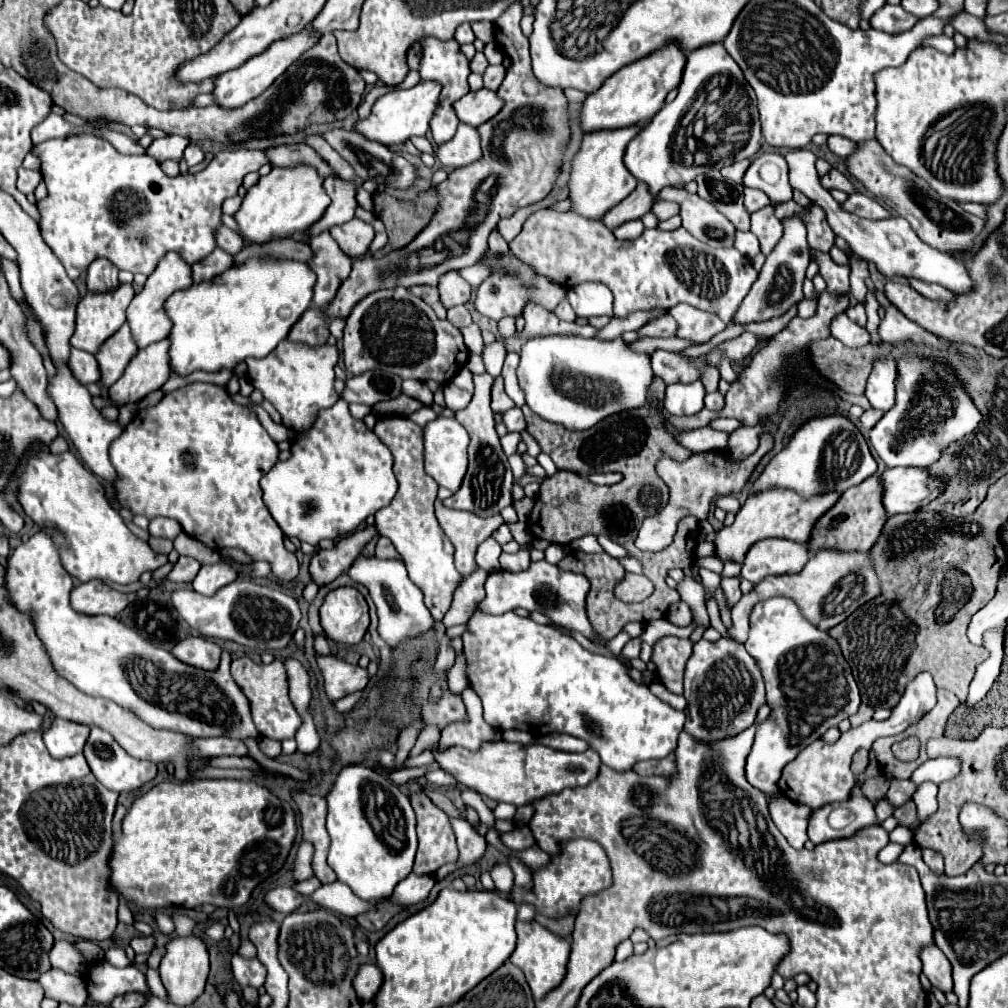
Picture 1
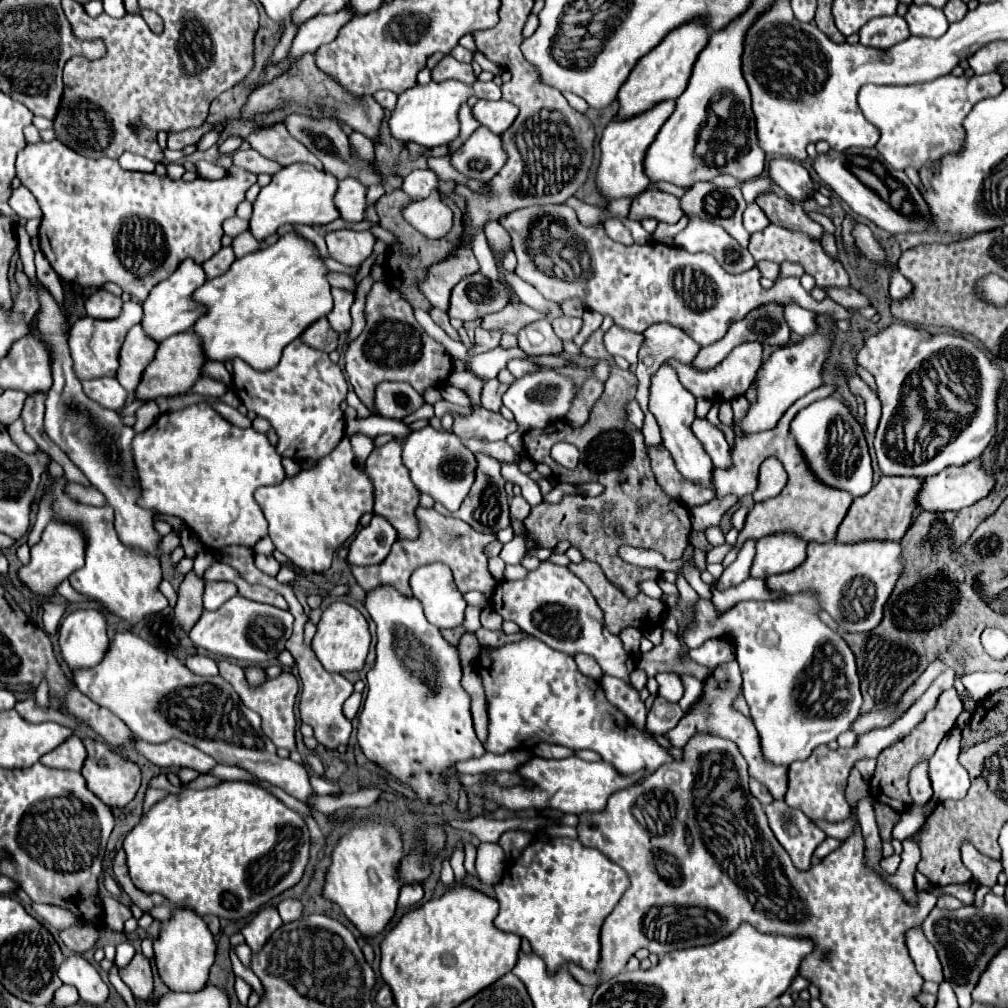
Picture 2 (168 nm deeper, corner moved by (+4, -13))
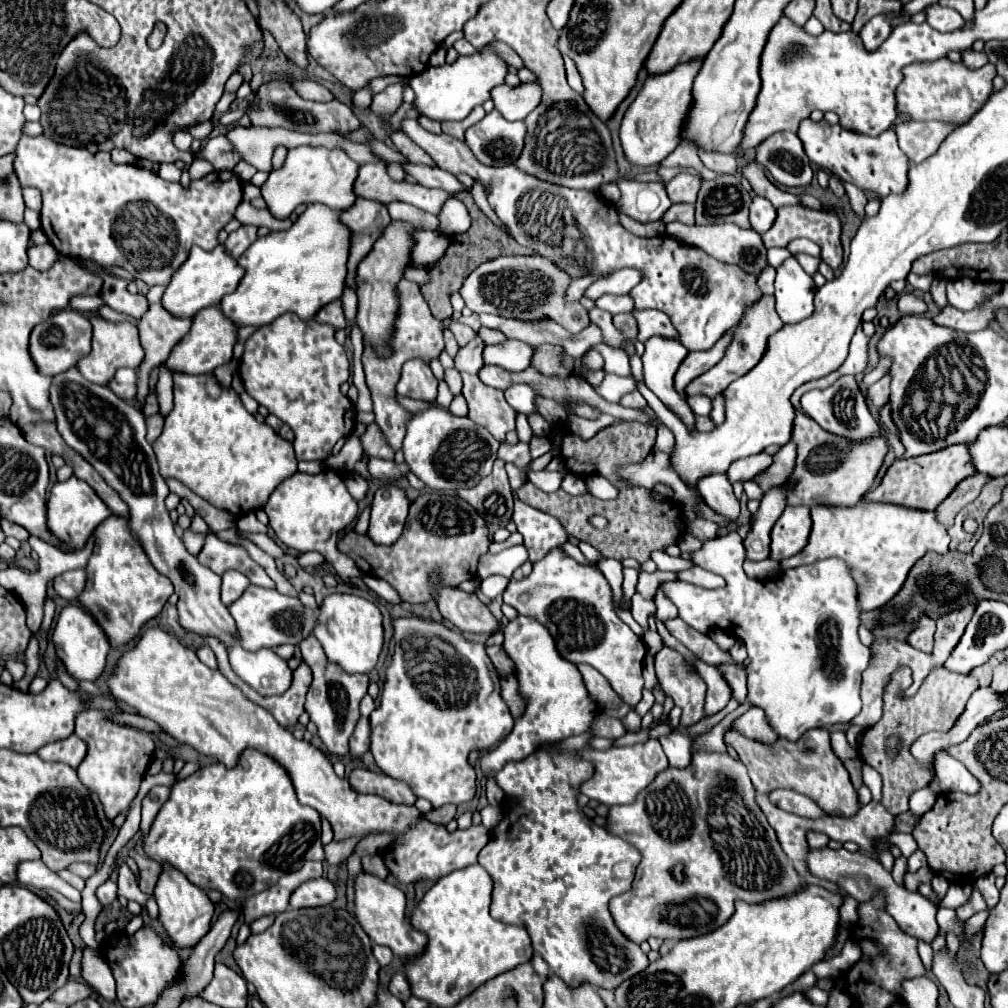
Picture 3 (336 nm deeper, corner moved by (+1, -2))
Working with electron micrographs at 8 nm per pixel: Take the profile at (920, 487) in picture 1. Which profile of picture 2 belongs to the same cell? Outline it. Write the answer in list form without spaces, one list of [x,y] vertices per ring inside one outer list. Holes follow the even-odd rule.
[[[973,460],[965,466],[957,466],[957,468],[945,468],[939,474],[927,476],[917,492],[915,504],[921,512],[957,512],[965,506],[975,504],[977,500],[981,500],[983,496],[989,494],[989,490],[993,488],[993,478],[981,470],[979,460]]]

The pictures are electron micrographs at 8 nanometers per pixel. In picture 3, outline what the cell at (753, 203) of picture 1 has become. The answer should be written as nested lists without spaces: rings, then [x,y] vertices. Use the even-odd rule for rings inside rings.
[[[754,197],[752,205],[750,205],[750,225],[756,233],[766,233],[772,223],[776,219],[776,209],[768,199],[762,197]]]

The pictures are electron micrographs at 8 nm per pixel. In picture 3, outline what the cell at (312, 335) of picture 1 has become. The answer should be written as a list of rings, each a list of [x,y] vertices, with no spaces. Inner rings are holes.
[[[336,299],[328,305],[324,305],[318,313],[316,313],[316,321],[320,323],[330,323],[336,329],[344,329],[346,327],[346,319],[344,319],[344,309],[342,309],[342,301]]]

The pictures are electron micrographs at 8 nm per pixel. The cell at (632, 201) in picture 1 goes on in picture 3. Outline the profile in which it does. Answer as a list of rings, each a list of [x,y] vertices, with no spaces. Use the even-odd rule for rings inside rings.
[[[678,173],[668,185],[668,197],[674,203],[696,203],[696,195],[702,187],[702,177],[700,175],[690,175],[690,173]]]

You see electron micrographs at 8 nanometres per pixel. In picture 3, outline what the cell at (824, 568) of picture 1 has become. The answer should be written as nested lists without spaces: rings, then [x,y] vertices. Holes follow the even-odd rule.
[[[864,497],[852,507],[812,505],[812,533],[808,545],[794,557],[784,559],[782,571],[800,567],[804,563],[816,563],[828,557],[840,557],[848,561],[852,575],[860,581],[860,607],[872,611],[886,605],[904,585],[912,565],[926,555],[926,551],[946,553],[950,537],[936,521],[936,511],[912,509],[894,503],[866,501]]]

